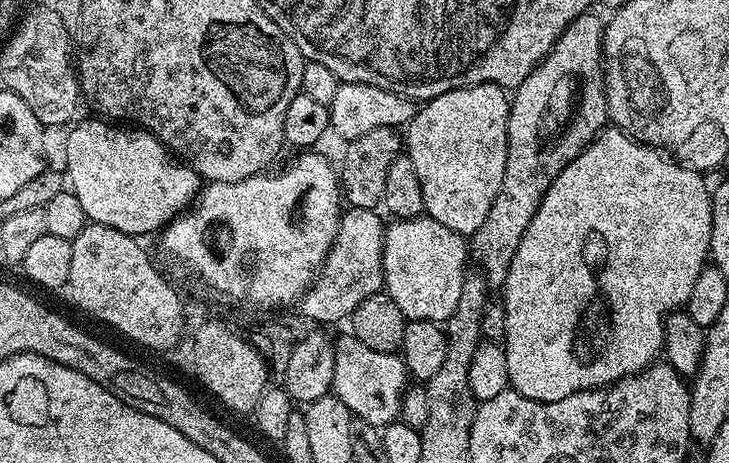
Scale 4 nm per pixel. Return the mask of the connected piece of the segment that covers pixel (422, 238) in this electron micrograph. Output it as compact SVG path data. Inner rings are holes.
M427 214L418 215L413 220L393 219L391 223L384 230L383 291L394 298L407 321L446 322L450 314L454 314L454 306L458 306L462 294L466 275L464 263L470 260L469 241Z

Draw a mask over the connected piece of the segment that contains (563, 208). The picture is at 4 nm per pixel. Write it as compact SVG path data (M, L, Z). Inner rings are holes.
M615 126L605 127L604 131L592 143L587 144L554 178L550 190L542 198L534 218L530 218L530 226L526 226L526 234L522 234L522 242L518 242L518 250L514 250L514 258L510 262L510 270L506 274L502 291L502 303L506 314L506 334L502 345L506 354L506 370L508 383L515 391L526 398L538 402L558 402L558 398L570 398L570 394L602 388L617 380L641 372L661 355L664 346L664 320L674 311L683 309L690 298L690 290L694 290L694 281L698 274L709 263L710 242L712 241L712 194L710 184L705 177L675 159L667 160L663 151L651 148L648 144L639 144L632 136L627 136Z

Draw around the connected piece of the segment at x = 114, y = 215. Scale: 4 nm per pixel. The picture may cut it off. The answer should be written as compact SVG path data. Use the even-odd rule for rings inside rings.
M81 119L71 129L73 132L64 144L64 164L68 167L66 180L70 190L78 198L78 202L82 202L82 210L93 224L105 224L137 238L144 238L147 232L159 233L165 224L169 224L174 217L185 211L200 195L202 178L190 165L181 162L169 152L166 145L152 132L95 119Z

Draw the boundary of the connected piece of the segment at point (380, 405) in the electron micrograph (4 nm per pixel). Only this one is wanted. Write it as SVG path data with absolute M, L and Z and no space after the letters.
M351 334L335 337L334 351L331 395L337 396L352 411L353 417L364 419L379 430L393 423L399 417L404 390L410 384L403 358L394 352L370 350L370 346L358 342Z

